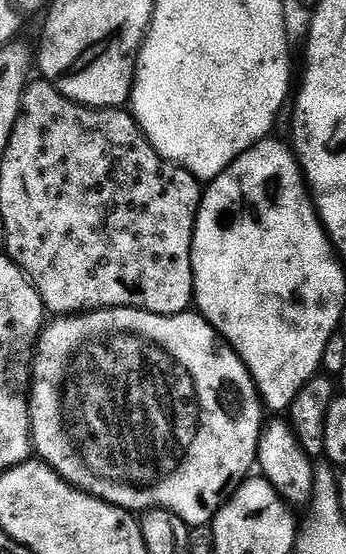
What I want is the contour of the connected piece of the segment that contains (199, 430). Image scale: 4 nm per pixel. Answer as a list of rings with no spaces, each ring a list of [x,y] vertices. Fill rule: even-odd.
[[[101,308],[95,312],[53,319],[41,331],[32,362],[30,403],[32,446],[35,455],[49,464],[63,480],[81,490],[89,487],[89,472],[94,479],[101,480],[98,492],[109,504],[117,504],[120,508],[129,510],[164,508],[167,512],[178,514],[178,518],[185,520],[189,526],[211,525],[225,504],[224,491],[229,487],[228,492],[237,482],[243,481],[257,463],[260,435],[266,424],[266,409],[260,399],[260,391],[256,388],[256,381],[252,379],[241,353],[237,349],[235,352],[232,347],[233,345],[212,327],[211,322],[196,310],[189,310],[177,316],[159,316],[137,308]]]

